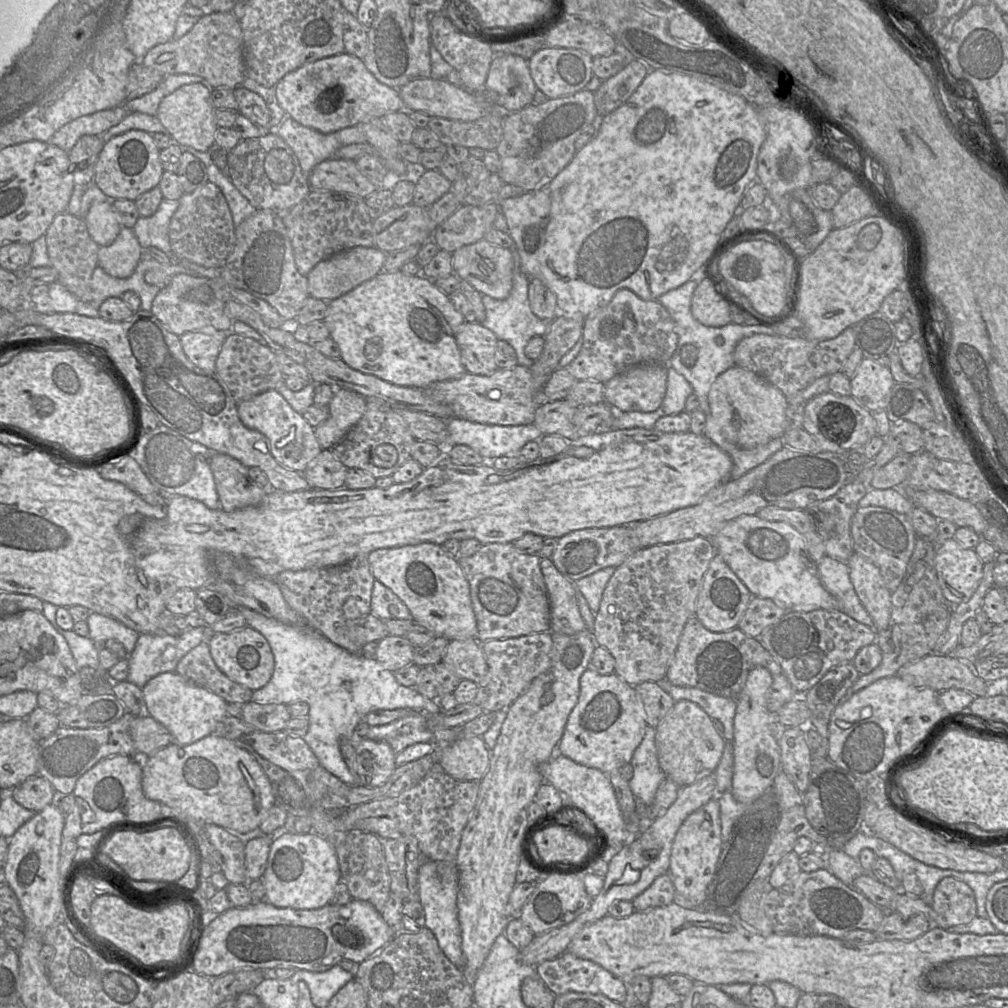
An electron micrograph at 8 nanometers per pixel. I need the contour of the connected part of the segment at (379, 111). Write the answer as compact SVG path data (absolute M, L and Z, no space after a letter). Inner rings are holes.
M346 52L309 62L288 72L275 89L286 117L325 134L404 109L399 89L379 82L362 59Z

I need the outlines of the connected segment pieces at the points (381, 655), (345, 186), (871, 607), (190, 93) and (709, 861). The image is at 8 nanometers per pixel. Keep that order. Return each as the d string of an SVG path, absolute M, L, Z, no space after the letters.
M391 636L378 642L376 660L394 672L413 663L416 648L404 636Z
M330 158L320 162L312 169L308 181L312 190L346 192L361 198L379 189L359 171L355 160L351 159Z
M854 552L846 562L854 590L870 615L876 632L888 628L891 614L891 591L886 587L878 567Z
M202 83L186 84L166 96L160 103L157 117L171 133L178 145L207 152L215 146L215 133L218 128L215 121L216 109L211 102L212 88Z
M717 798L708 801L700 809L690 814L676 833L670 856L668 874L671 876L676 893L682 895L692 905L693 909L703 903L722 851L720 806Z

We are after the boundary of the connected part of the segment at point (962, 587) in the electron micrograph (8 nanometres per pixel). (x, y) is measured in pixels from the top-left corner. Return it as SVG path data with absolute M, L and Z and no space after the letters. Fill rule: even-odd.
M954 537L937 547L936 575L942 593L951 606L971 598L983 577L983 566L975 549L963 547Z

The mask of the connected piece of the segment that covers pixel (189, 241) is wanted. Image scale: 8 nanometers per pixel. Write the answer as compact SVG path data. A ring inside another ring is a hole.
M209 181L202 188L183 194L178 201L179 207L169 225L169 240L174 260L186 260L206 268L222 267L232 253L236 241L232 214L224 194L217 185Z

